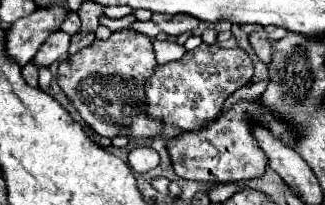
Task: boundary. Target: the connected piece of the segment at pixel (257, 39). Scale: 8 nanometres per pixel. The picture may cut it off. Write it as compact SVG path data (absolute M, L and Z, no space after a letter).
M253 32L253 34L249 34L249 44L255 50L255 54L267 64L269 56L271 56L271 38L261 32Z

